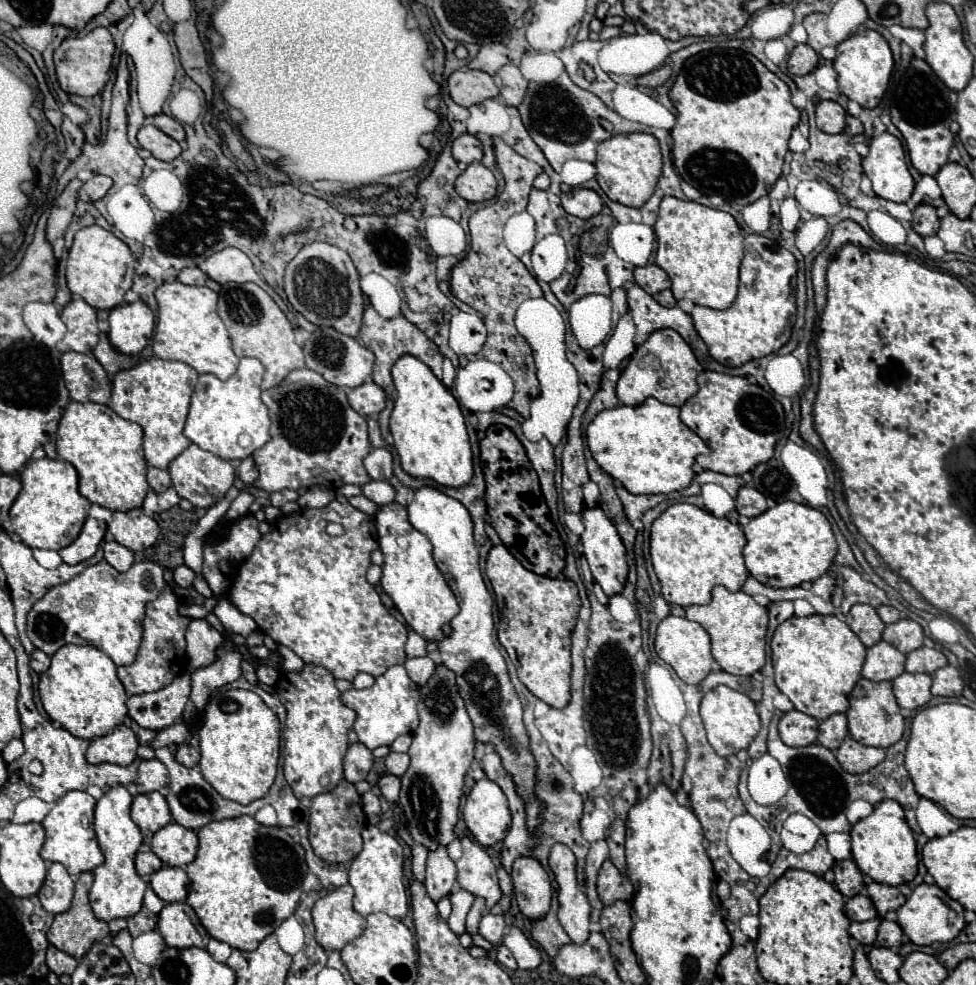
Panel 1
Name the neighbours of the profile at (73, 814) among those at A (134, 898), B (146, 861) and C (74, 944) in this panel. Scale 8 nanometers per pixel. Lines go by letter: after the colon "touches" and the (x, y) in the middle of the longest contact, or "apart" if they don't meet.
A: touches (97, 839)
B: apart
C: touches (82, 872)

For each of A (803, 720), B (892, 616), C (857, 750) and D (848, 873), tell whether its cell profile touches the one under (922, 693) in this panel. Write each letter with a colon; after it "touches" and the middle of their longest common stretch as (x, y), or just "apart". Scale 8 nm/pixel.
A: apart
B: apart
C: apart
D: apart

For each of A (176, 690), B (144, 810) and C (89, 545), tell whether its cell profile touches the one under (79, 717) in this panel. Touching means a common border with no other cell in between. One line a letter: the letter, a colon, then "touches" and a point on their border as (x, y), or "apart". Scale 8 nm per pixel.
A: touches (127, 707)
B: apart
C: apart

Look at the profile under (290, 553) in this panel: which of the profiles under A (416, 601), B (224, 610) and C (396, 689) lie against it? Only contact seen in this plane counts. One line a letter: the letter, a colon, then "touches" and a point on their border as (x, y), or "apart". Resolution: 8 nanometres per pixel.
A: touches (377, 532)
B: touches (242, 612)
C: touches (388, 668)

